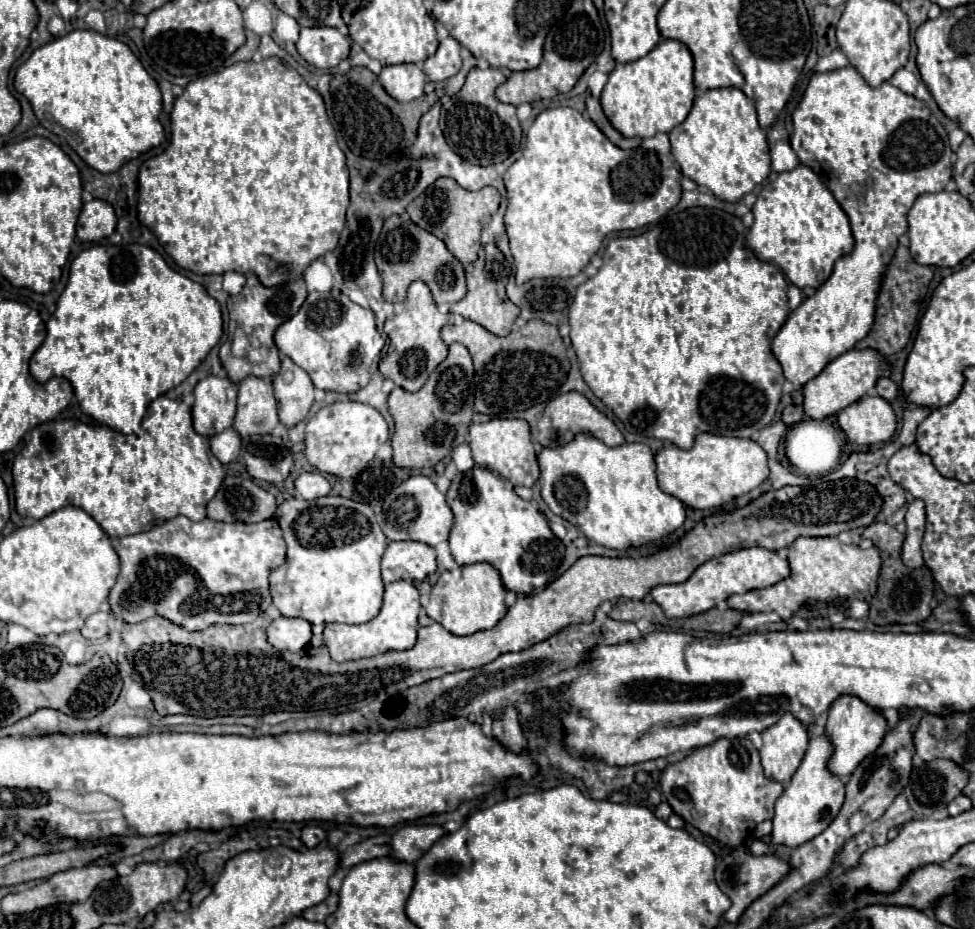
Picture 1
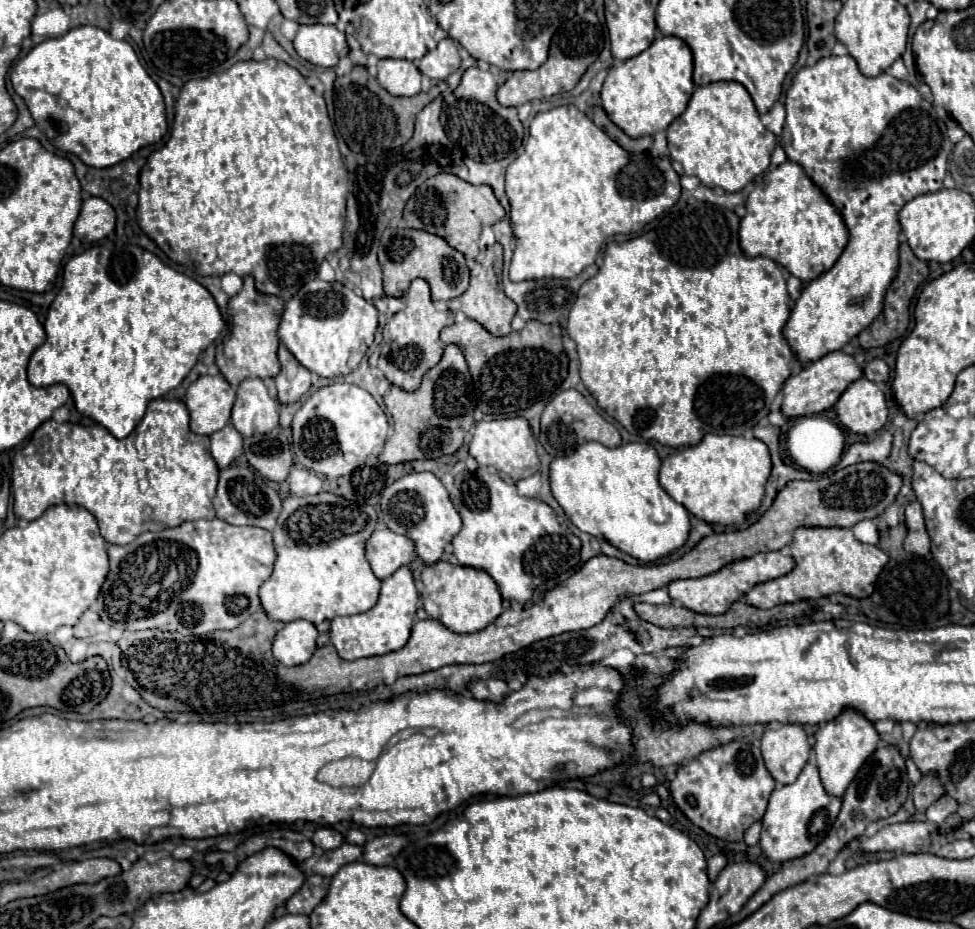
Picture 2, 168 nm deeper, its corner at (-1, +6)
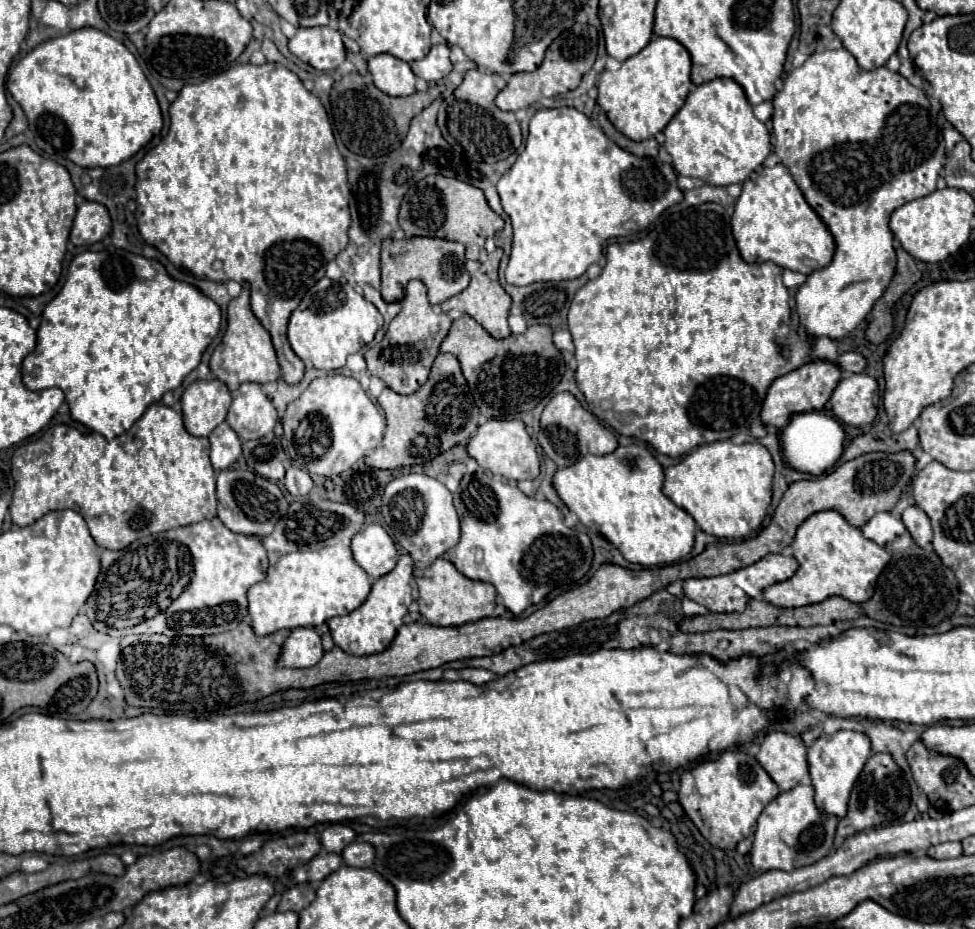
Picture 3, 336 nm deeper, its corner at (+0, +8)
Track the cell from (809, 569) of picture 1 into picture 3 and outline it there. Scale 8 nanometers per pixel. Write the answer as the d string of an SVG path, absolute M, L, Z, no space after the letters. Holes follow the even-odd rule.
M836 510L812 514L796 532L792 554L798 560L798 572L784 582L772 584L764 590L764 600L774 606L808 606L826 600L828 596L842 596L850 602L866 602L874 594L874 586L890 554L876 542L864 538L860 528L850 526Z

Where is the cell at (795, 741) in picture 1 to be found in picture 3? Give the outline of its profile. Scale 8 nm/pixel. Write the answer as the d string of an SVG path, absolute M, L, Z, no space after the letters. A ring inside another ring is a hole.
M768 732L760 744L756 760L782 792L792 790L808 776L806 746L800 738L786 732Z

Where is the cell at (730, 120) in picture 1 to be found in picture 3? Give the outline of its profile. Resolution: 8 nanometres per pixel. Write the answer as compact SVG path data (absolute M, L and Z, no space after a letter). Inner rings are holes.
M716 78L712 82L696 86L678 110L678 114L668 122L664 128L664 148L672 156L672 166L678 174L688 178L698 178L712 186L728 186L728 184L742 184L770 154L770 132L766 126L754 116L750 102L744 96L744 90L732 82L730 78Z

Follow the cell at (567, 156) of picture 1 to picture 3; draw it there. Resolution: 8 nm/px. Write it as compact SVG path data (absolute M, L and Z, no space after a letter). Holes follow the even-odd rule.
M552 108L552 110L538 110L534 114L534 118L530 120L530 134L528 134L526 146L524 146L524 152L518 154L514 166L500 178L498 194L500 194L502 208L510 216L512 228L514 228L512 254L510 254L510 262L508 262L508 268L506 268L506 282L514 284L514 286L528 286L532 282L548 282L548 280L552 280L552 282L574 280L574 278L582 276L588 270L590 264L600 260L606 240L620 238L620 236L634 236L634 234L646 230L666 208L682 202L682 190L676 186L676 172L670 164L658 162L654 158L638 158L638 156L622 150L610 138L606 138L602 128L594 126L592 120L586 114L578 112L576 108Z

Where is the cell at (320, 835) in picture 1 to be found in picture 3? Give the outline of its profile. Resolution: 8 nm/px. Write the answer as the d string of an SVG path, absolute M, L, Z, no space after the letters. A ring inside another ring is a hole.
M330 824L330 826L322 832L320 842L322 842L322 846L324 846L328 852L340 854L340 852L346 848L346 844L354 842L354 838L356 838L356 832L354 832L350 826Z

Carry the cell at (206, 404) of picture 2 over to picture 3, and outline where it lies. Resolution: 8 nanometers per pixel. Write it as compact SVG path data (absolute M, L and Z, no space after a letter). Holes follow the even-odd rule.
M196 380L182 394L184 426L192 436L208 436L224 422L230 408L230 392L220 380Z

